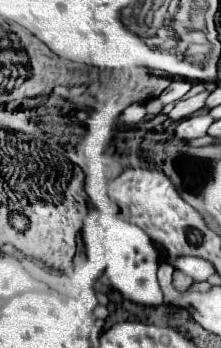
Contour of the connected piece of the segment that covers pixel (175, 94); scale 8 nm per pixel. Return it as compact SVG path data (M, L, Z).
M172 80L172 84L158 96L158 100L162 104L172 104L172 102L184 98L190 88L192 88L192 82L188 82L188 80Z

